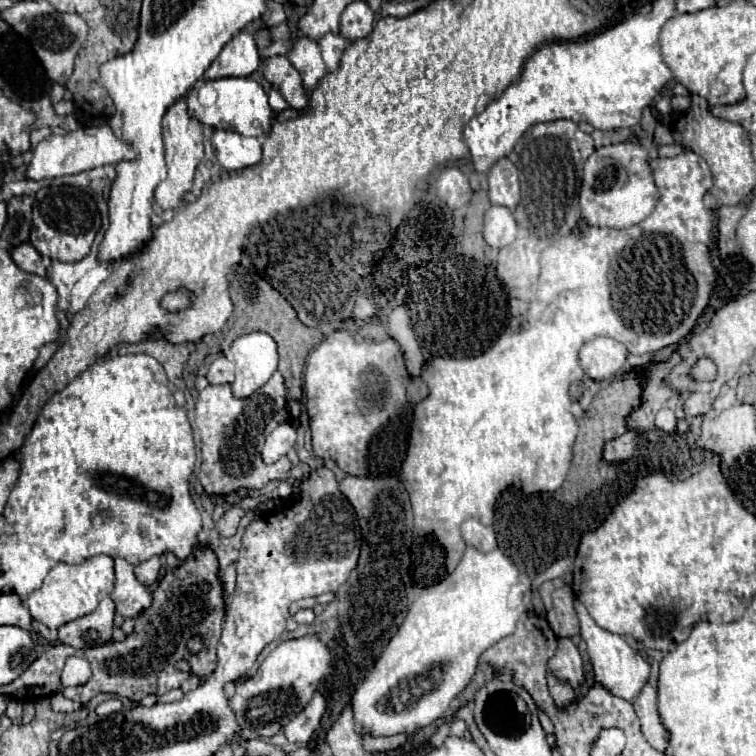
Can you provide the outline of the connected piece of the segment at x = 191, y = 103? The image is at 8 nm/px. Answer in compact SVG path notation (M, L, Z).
M219 78L219 80L213 80L211 86L217 86L217 100L209 108L203 106L197 98L199 84L187 94L187 106L201 124L207 124L219 130L233 130L243 136L257 136L257 138L267 136L271 132L273 110L269 106L267 92L259 82L255 82L253 78Z

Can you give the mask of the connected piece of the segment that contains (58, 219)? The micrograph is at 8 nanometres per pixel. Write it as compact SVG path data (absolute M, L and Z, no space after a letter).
M47 186L35 194L33 202L33 232L31 244L37 248L41 256L57 258L57 260L81 260L89 254L97 228L101 226L101 216L97 218L97 206L79 188L71 186Z

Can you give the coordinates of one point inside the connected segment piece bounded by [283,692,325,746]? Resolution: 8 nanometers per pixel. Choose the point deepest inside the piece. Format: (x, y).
(299, 730)

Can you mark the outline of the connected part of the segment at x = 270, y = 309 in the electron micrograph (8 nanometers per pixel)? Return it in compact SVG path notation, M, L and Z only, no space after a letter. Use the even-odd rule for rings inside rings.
M233 264L231 268L235 274L229 274L231 282L231 299L229 294L229 284L227 281L227 302L233 300L235 312L233 312L233 330L235 334L247 334L253 330L267 332L279 346L279 372L285 372L285 386L287 386L287 398L289 400L301 400L303 398L303 388L301 388L301 378L303 378L303 366L305 358L311 348L317 346L317 342L323 340L323 334L317 328L305 326L299 318L295 308L275 290L271 284L267 284L259 274L249 274L245 268Z

